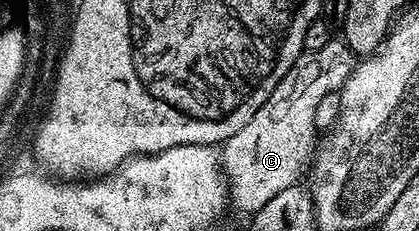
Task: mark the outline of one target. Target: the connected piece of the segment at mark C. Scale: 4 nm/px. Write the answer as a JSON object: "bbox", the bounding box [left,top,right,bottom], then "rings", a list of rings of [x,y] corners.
{"bbox":[220,38,355,214],"rings":[[[338,38],[330,39],[321,50],[303,51],[288,70],[288,74],[284,74],[276,90],[272,90],[264,106],[260,106],[260,110],[256,110],[256,114],[252,114],[252,118],[248,118],[248,122],[244,122],[240,130],[236,130],[236,134],[232,134],[225,140],[221,145],[220,155],[222,171],[226,174],[228,196],[233,207],[235,204],[240,211],[253,214],[260,210],[260,206],[264,206],[264,202],[272,202],[272,198],[276,198],[280,190],[293,188],[301,181],[298,180],[301,176],[303,179],[311,163],[316,147],[316,137],[320,132],[316,126],[316,106],[320,106],[324,94],[332,94],[343,88],[352,74],[355,63],[355,53],[351,52],[350,47]]]}

